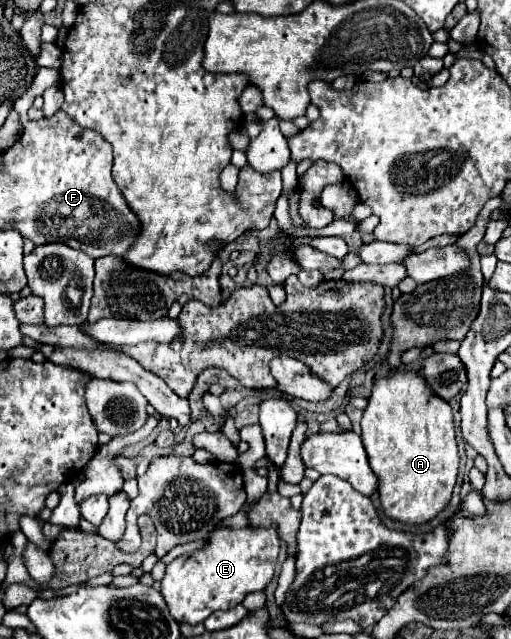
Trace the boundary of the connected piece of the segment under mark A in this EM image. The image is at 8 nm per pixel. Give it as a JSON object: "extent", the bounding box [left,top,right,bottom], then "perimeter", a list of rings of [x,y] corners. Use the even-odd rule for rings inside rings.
{"extent":[361,369,459,523],"perimeter":[[[397,369],[373,383],[361,419],[361,437],[373,473],[379,477],[379,497],[387,517],[405,523],[433,519],[451,499],[459,453],[449,401],[433,395],[419,371]]]}

